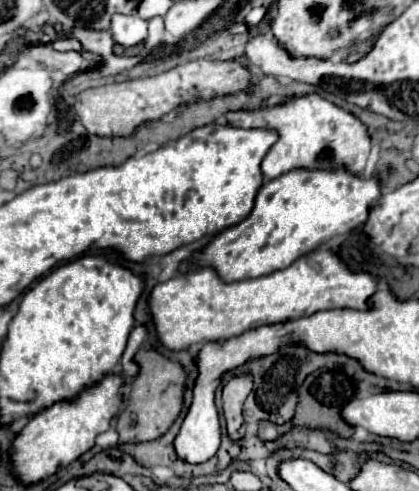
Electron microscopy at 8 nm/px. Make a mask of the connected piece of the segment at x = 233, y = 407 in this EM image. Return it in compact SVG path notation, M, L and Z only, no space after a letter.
M248 372L234 374L224 384L224 406L226 406L226 424L230 438L242 438L246 434L244 420L242 420L242 404L250 394L254 382Z

